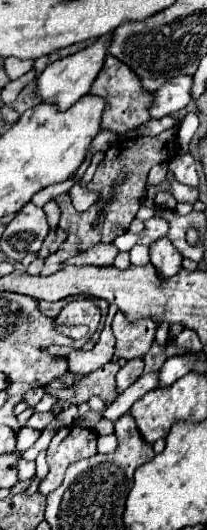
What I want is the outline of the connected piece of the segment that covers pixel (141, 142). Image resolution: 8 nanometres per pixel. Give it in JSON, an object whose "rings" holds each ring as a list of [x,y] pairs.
{"rings":[[[180,120],[176,122],[176,126],[172,126],[170,130],[164,130],[162,134],[158,134],[154,138],[126,138],[122,142],[116,142],[106,152],[106,158],[102,160],[92,182],[88,184],[88,190],[98,192],[100,198],[86,212],[76,212],[72,206],[72,200],[56,198],[56,202],[62,210],[60,228],[64,232],[68,232],[68,238],[54,254],[50,254],[46,258],[46,264],[42,268],[44,276],[54,274],[62,262],[88,250],[88,246],[94,246],[98,242],[114,242],[114,238],[118,238],[120,234],[124,234],[128,230],[130,222],[134,220],[134,216],[142,204],[142,196],[146,190],[146,176],[148,176],[150,168],[156,164],[168,162],[176,154],[178,128],[180,128]]]}

